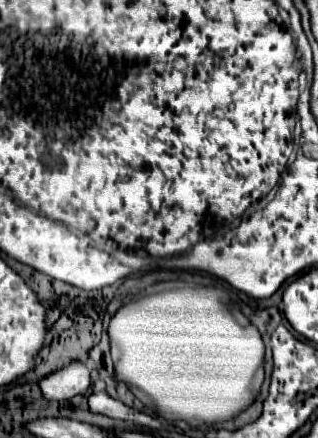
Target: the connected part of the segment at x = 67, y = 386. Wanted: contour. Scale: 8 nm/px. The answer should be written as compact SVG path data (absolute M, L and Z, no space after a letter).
M74 362L40 382L42 396L54 402L66 402L90 388L90 370L82 362Z

